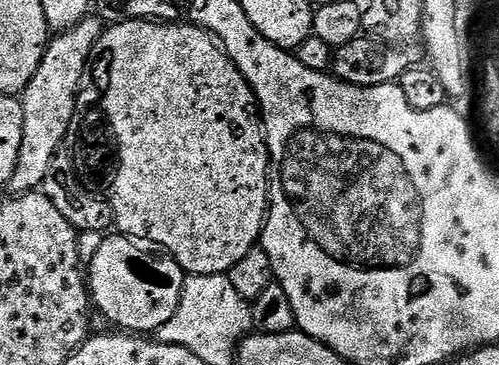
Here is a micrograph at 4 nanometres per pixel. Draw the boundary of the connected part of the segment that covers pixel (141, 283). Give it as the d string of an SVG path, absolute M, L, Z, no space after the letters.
M120 233L102 238L99 253L87 263L92 306L117 326L114 328L125 333L155 333L167 325L181 304L185 277L185 270L168 255L146 249L138 240Z

